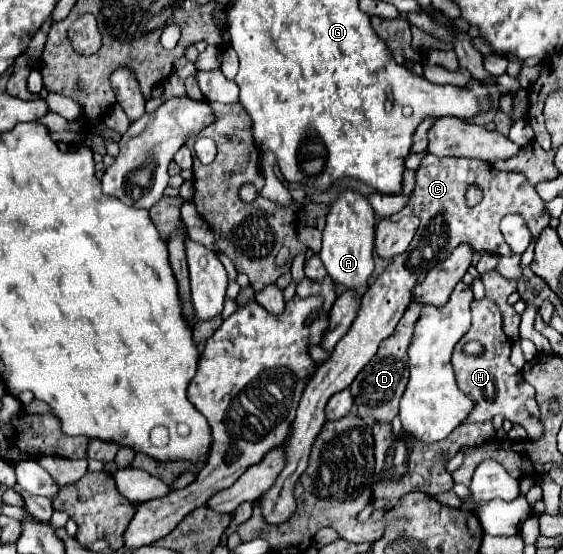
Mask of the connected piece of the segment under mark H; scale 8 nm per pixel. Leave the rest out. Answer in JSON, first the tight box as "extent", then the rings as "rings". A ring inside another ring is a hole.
{"extent":[453,299,543,439],"rings":[[[481,299],[471,305],[473,313],[473,325],[471,329],[461,337],[461,341],[455,345],[453,351],[453,369],[457,377],[459,389],[475,403],[475,409],[469,413],[469,423],[485,423],[491,421],[495,415],[503,415],[513,425],[525,427],[529,439],[541,437],[543,427],[539,423],[539,407],[535,403],[535,389],[523,381],[521,371],[517,371],[509,363],[511,355],[511,339],[503,333],[501,325],[501,313],[493,301]],[[471,343],[477,343],[479,353],[469,353],[467,347]]]}

